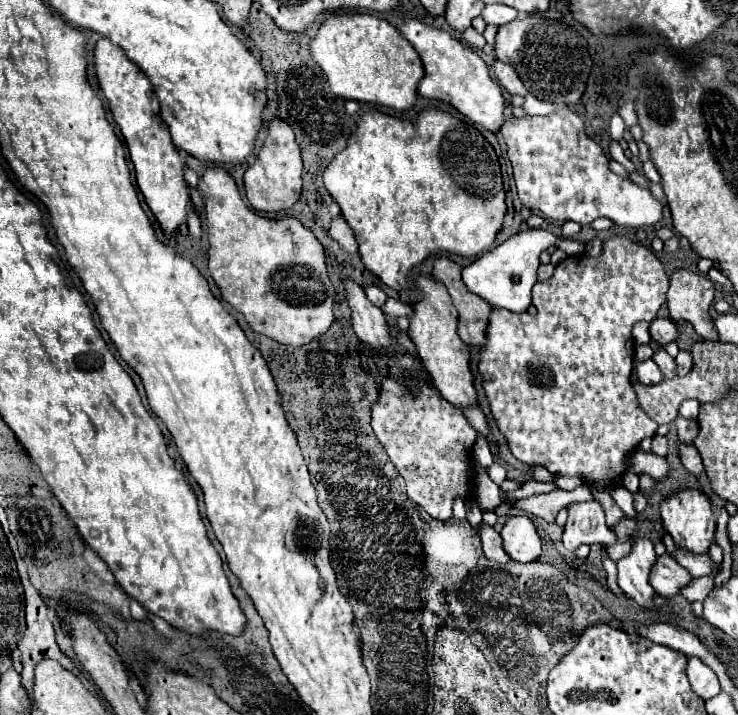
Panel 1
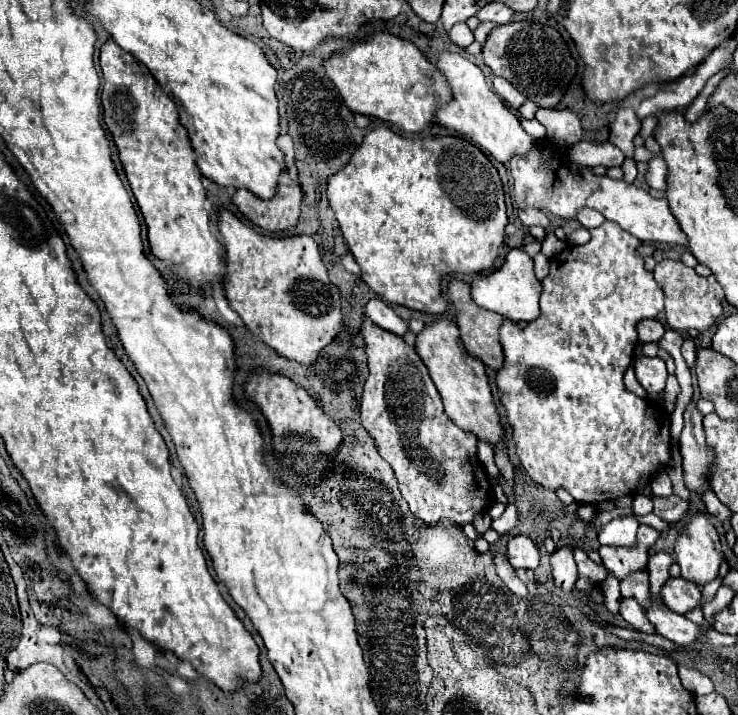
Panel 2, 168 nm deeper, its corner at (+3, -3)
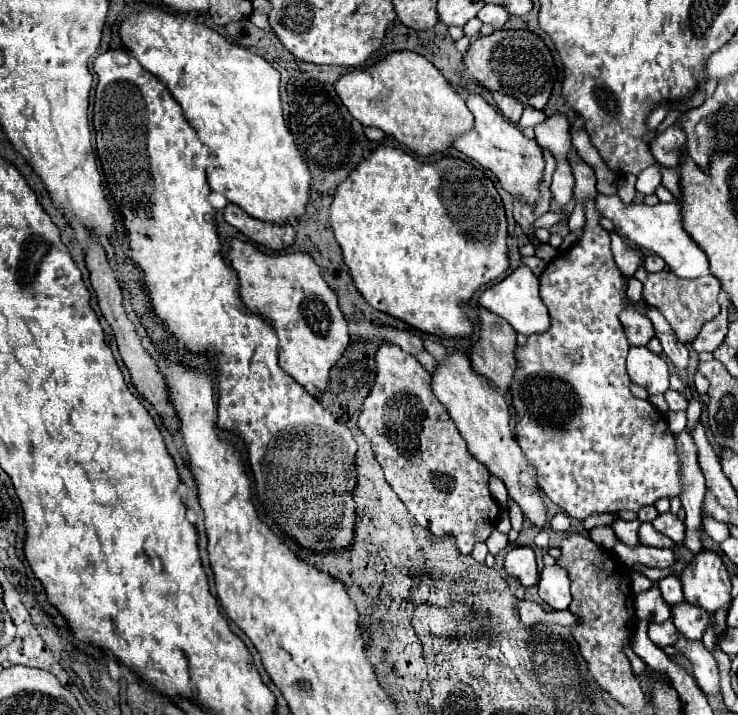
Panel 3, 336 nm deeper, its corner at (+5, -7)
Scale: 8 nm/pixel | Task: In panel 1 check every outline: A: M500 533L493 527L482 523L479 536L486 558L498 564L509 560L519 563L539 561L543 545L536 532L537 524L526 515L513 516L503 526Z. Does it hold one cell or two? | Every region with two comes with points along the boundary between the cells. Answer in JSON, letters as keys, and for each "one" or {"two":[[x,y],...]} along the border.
{"A":{"two":[[499,533],[503,549],[511,559]]}}

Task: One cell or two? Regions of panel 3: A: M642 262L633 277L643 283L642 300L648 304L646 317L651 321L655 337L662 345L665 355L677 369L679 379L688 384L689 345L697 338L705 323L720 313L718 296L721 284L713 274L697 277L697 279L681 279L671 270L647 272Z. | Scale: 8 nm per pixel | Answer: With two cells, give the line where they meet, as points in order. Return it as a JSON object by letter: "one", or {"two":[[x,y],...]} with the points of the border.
{"A":{"two":[[648,306],[654,306],[663,315],[674,334],[688,345]]}}

